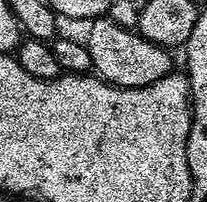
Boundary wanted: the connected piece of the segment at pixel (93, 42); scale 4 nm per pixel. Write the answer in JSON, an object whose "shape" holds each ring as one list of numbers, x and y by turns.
{"shape":[[108,18,94,20,88,28,87,47,91,54,93,72,105,83,113,84,116,88,146,88,174,75,174,53,168,48,155,46,155,42,147,42,147,38,143,38,140,32,119,26]]}

